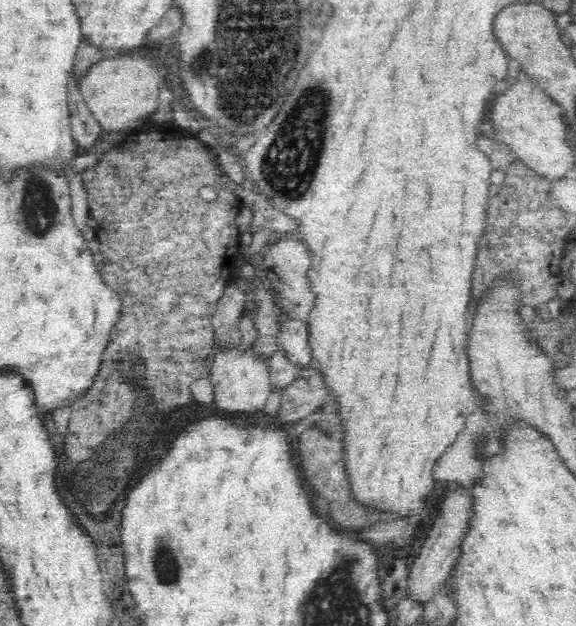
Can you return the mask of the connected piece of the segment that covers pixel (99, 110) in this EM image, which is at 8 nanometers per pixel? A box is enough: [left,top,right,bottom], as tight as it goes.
[79,55,161,137]

